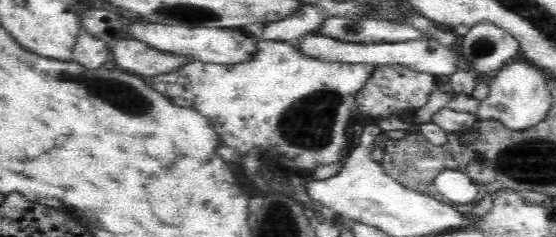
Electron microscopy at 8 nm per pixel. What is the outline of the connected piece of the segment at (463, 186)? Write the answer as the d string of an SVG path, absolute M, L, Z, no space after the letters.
M443 170L433 182L447 200L457 204L473 202L480 196L480 185L473 182L465 173L457 174L457 170Z

